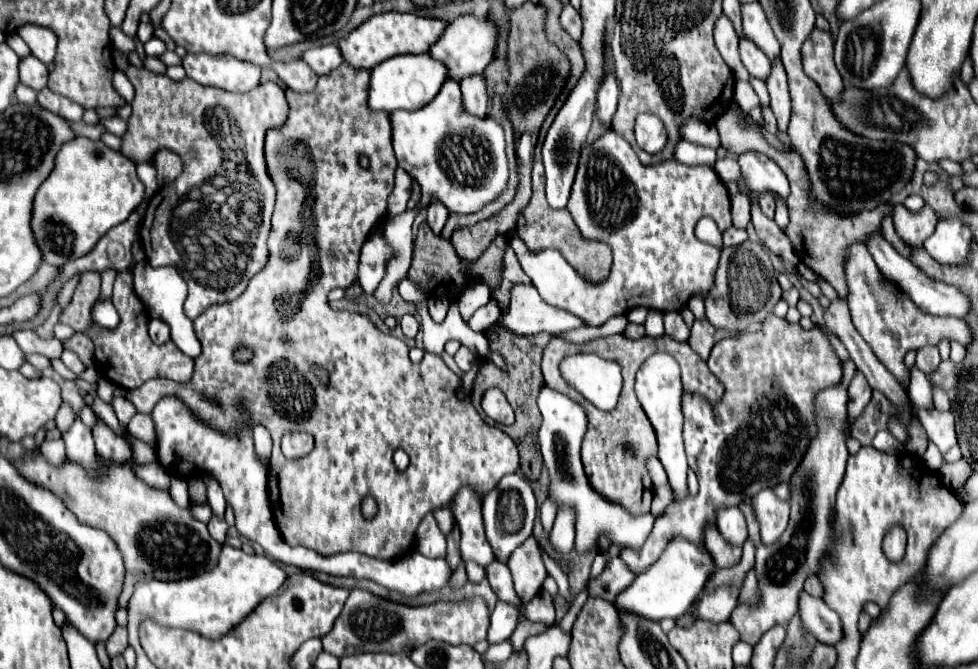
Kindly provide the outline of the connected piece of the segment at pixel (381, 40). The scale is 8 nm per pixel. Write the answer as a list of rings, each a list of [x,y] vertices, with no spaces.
[[[380,13],[380,15],[364,21],[348,37],[340,39],[338,47],[348,65],[352,65],[356,69],[374,69],[378,63],[382,63],[394,55],[428,53],[428,49],[438,41],[438,37],[446,29],[446,25],[448,25],[448,21],[418,17],[412,13]]]

